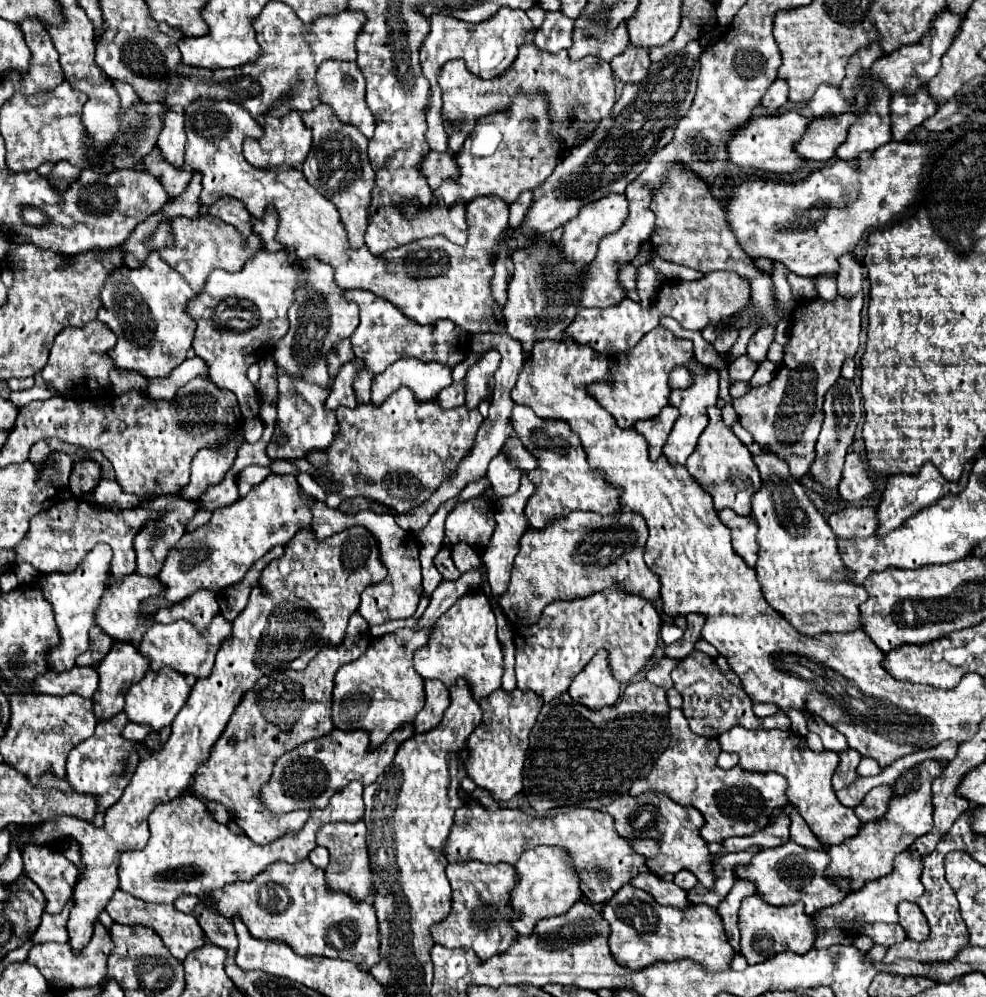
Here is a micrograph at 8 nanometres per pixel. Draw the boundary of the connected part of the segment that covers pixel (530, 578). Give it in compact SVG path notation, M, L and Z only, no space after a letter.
M572 511L566 517L554 517L546 523L544 529L534 529L528 527L526 535L520 539L520 553L514 559L512 567L512 579L510 587L506 591L506 597L500 599L504 615L508 617L512 627L522 627L522 625L534 625L540 619L540 613L544 611L546 605L550 605L556 599L578 599L586 597L596 591L604 591L606 587L614 583L622 583L626 591L642 595L644 599L656 603L660 599L660 577L646 567L642 555L644 555L644 543L648 539L646 523L640 515L632 511L620 511L614 515L594 515L594 513L582 513L582 511Z

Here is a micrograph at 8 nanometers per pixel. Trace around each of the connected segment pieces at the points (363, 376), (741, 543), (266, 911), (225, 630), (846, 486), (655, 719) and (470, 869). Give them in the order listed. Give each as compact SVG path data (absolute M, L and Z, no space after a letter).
M362 371L356 379L356 395L358 395L358 403L370 403L370 385L372 385L374 375L370 375L370 371Z
M720 511L718 513L720 521L732 531L732 547L734 551L750 565L754 567L756 563L756 555L758 555L758 541L756 541L756 533L758 527L754 523L752 517L742 517L736 515L734 511Z
M308 859L298 863L274 863L248 883L232 883L222 895L206 895L222 915L242 915L250 933L258 939L282 939L298 955L322 955L356 963L360 969L378 963L376 911L366 901L356 901L326 885L324 871Z
M216 613L204 633L196 631L196 627L184 619L178 623L170 623L170 625L154 623L154 627L150 627L150 631L146 631L146 635L142 637L138 649L150 659L150 669L154 669L154 671L172 667L182 675L192 675L192 677L200 679L200 677L210 675L218 649L230 637L232 637L232 623L226 621L220 613Z
M848 453L844 473L842 473L842 483L838 487L842 501L854 503L872 491L874 491L872 475L868 473L868 469L864 467L864 463L858 459L856 453Z
M646 679L630 683L626 689L626 699L612 707L602 709L588 709L582 703L576 703L568 693L546 703L540 711L538 723L530 733L530 751L526 757L526 775L524 775L524 795L528 797L530 805L538 813L546 813L552 807L562 805L582 805L590 799L602 795L622 795L630 791L634 779L640 779L650 771L656 763L660 751L664 751L670 743L670 731L666 723L668 715L668 701L666 691L650 685Z
M470 859L448 865L446 875L452 885L452 911L444 921L430 927L434 943L451 949L474 949L480 961L508 951L518 939L518 931L512 927L514 907L510 899L512 889L518 885L518 871L514 871L514 865L486 865Z

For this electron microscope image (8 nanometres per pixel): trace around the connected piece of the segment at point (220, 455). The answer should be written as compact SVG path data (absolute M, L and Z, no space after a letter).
M242 437L232 439L226 447L220 449L202 449L198 455L192 459L192 475L186 491L182 491L184 499L200 499L202 493L210 485L218 485L226 473L230 471L232 463L236 461L238 447L244 443Z

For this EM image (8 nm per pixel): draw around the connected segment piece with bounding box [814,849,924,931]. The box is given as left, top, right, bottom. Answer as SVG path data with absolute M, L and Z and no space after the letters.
M910 849L902 851L902 855L898 855L898 859L894 861L894 871L890 875L876 879L876 881L870 881L862 889L848 893L842 903L826 907L826 911L818 911L818 915L814 915L816 931L836 927L838 923L846 923L846 927L852 923L860 925L860 923L874 923L874 921L898 923L898 903L900 901L916 903L924 893L924 887L920 881L922 859L924 859L924 855L914 855Z

